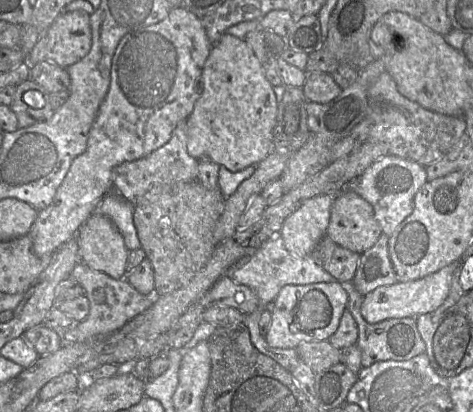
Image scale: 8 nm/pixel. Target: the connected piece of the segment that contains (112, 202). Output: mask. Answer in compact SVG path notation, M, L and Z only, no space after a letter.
M114 191L106 194L98 205L97 212L109 218L124 238L129 251L141 248L133 220L134 205Z

